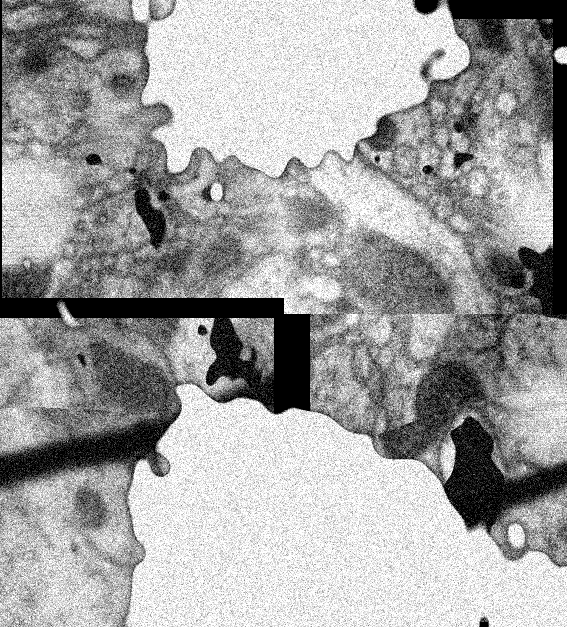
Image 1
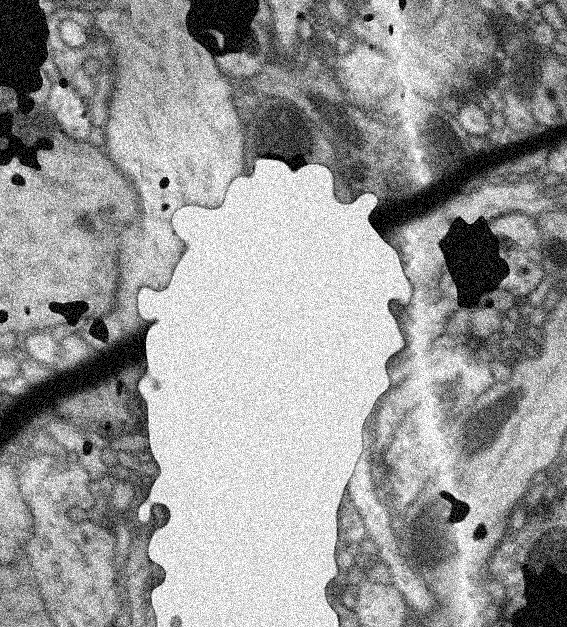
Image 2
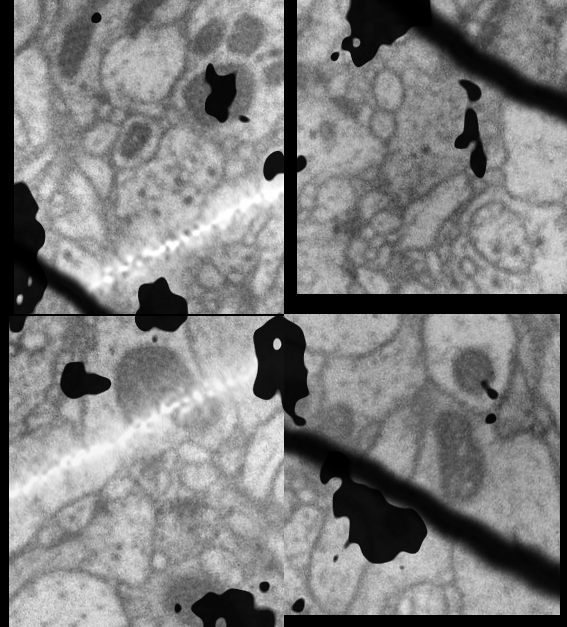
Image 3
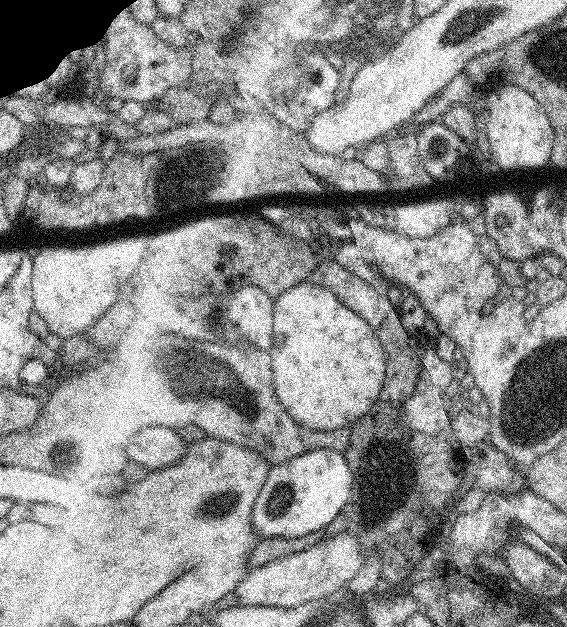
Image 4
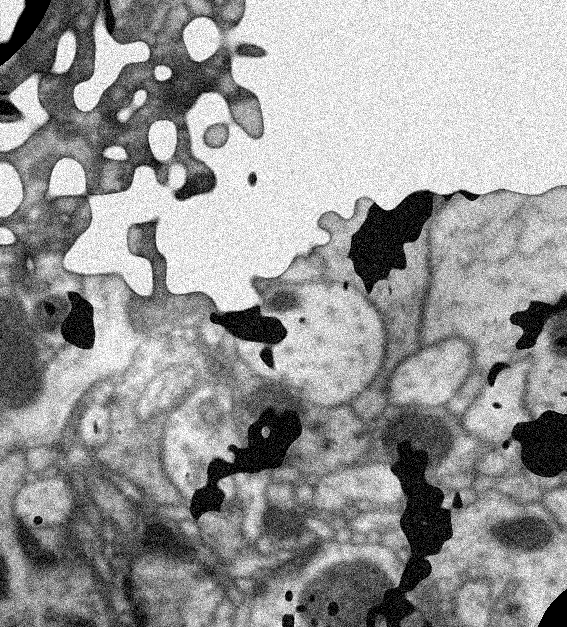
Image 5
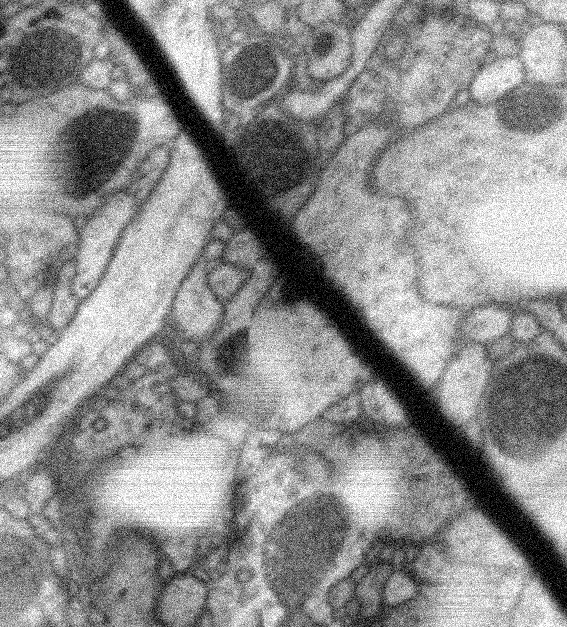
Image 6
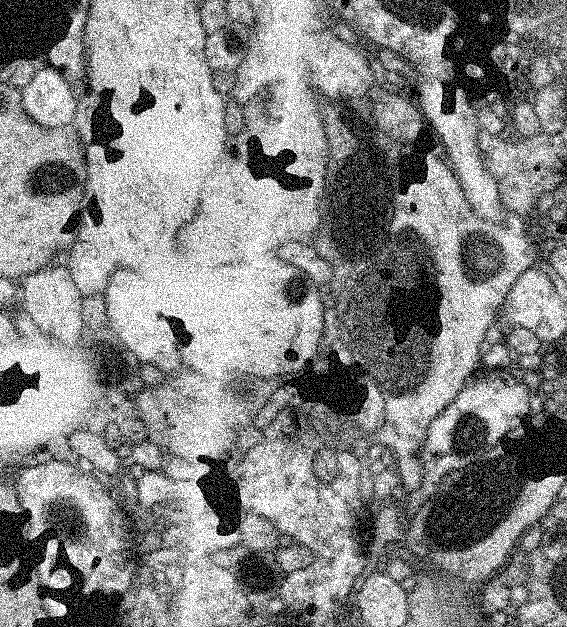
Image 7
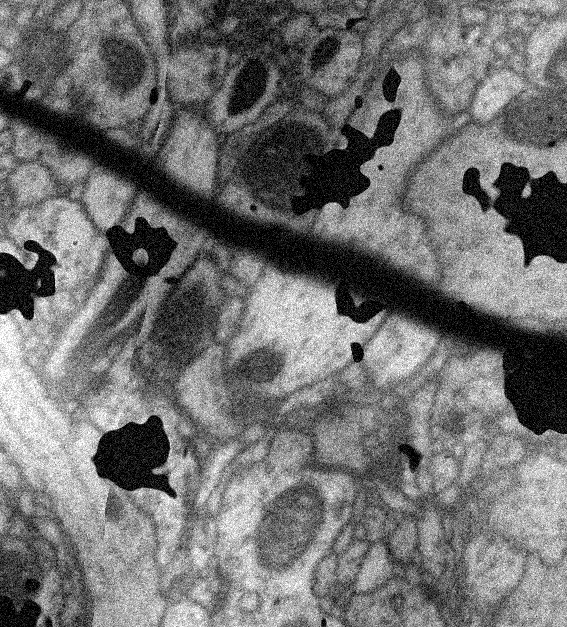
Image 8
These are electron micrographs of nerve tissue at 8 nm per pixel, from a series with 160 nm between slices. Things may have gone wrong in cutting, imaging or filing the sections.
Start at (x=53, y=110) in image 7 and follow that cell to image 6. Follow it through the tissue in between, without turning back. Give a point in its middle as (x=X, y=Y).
(x=491, y=81)

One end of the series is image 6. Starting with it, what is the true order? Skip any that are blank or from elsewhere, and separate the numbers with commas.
6, 8, 2, 7, 5, 1, 4, 3

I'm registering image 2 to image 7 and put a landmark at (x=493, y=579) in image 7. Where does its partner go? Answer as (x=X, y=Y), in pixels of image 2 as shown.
(x=483, y=558)

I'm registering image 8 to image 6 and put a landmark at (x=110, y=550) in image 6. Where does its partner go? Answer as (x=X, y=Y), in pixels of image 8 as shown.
(x=101, y=587)

